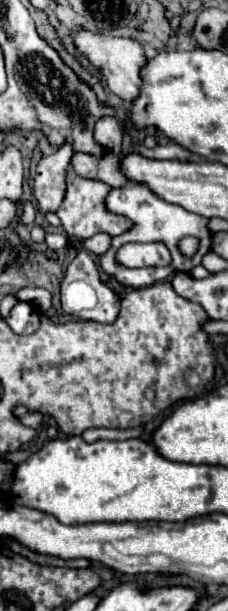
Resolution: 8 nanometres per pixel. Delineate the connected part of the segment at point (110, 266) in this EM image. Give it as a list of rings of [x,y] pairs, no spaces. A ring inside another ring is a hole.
[[[127,184],[123,188],[113,188],[107,196],[107,208],[111,212],[117,212],[121,216],[129,216],[129,220],[133,220],[133,228],[121,236],[115,236],[113,238],[113,244],[111,244],[111,250],[103,256],[99,256],[99,262],[101,262],[101,268],[119,278],[121,282],[127,278],[127,268],[123,268],[121,264],[117,264],[115,260],[115,254],[117,250],[127,244],[127,242],[163,242],[169,252],[171,252],[171,264],[169,264],[169,270],[171,272],[189,272],[191,268],[199,266],[201,264],[201,258],[203,254],[209,252],[211,248],[211,232],[207,228],[207,218],[199,216],[199,214],[193,214],[193,212],[187,212],[185,208],[177,206],[177,204],[169,204],[165,200],[161,200],[155,192],[151,192],[145,184]],[[183,236],[193,236],[199,240],[199,250],[193,254],[193,258],[185,258],[181,252],[177,252],[177,242],[183,238]]]

